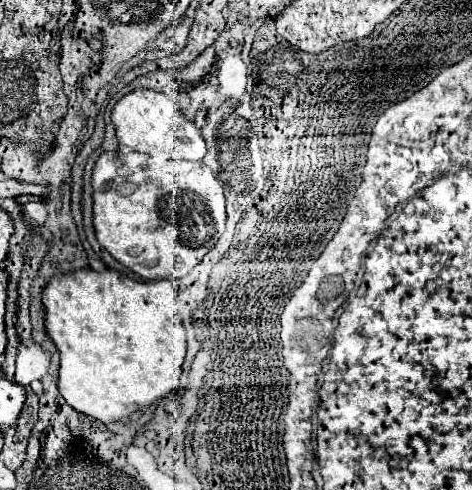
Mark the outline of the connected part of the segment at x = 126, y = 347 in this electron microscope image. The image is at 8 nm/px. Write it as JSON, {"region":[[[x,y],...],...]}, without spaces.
{"region":[[[110,267],[104,271],[74,269],[72,273],[52,275],[42,289],[42,305],[46,311],[46,335],[60,351],[58,389],[62,397],[76,411],[108,423],[130,417],[134,411],[142,411],[174,391],[180,383],[186,355],[186,329],[178,315],[176,297],[174,279],[138,281]]]}

